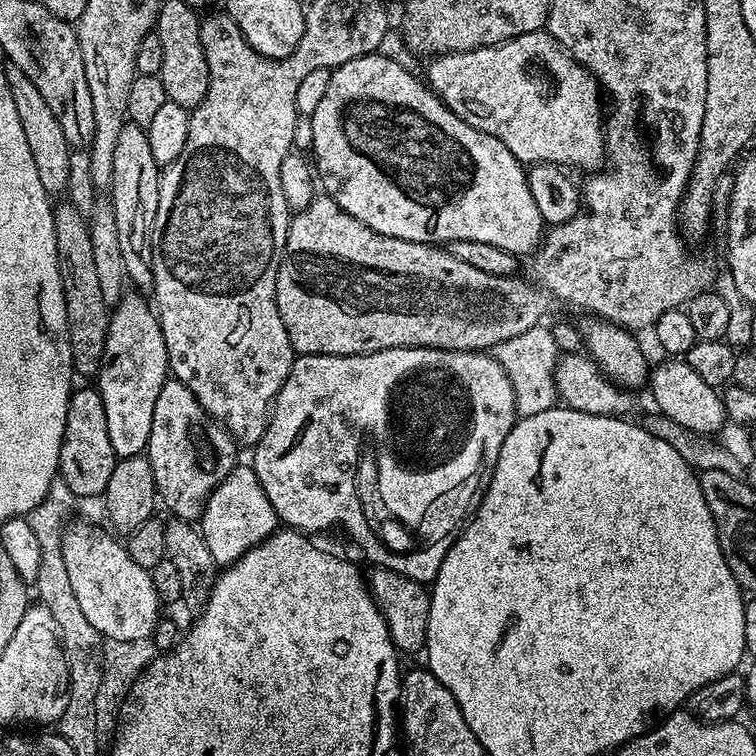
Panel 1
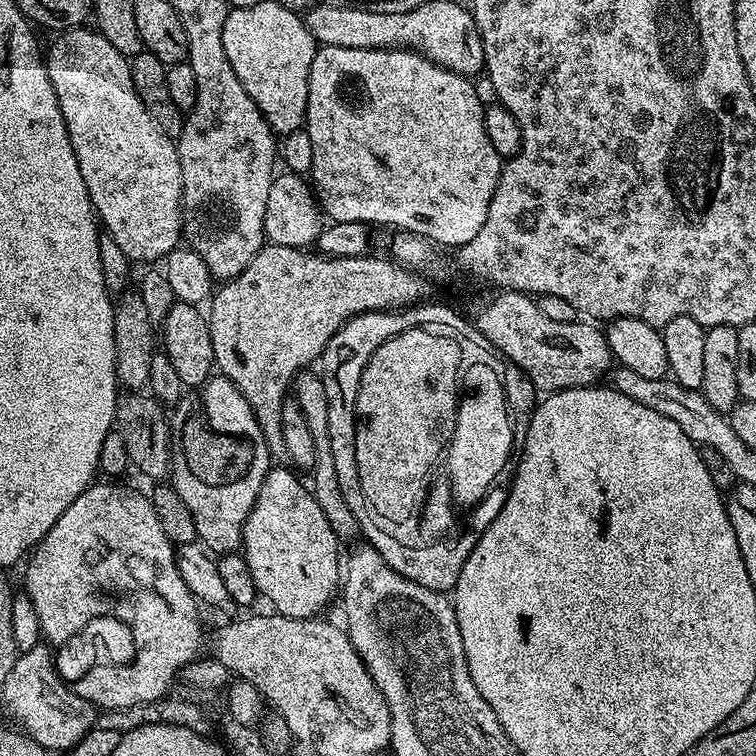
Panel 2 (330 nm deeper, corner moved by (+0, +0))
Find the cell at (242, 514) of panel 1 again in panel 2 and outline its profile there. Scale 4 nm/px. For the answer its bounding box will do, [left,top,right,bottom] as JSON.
[242,466,342,619]

